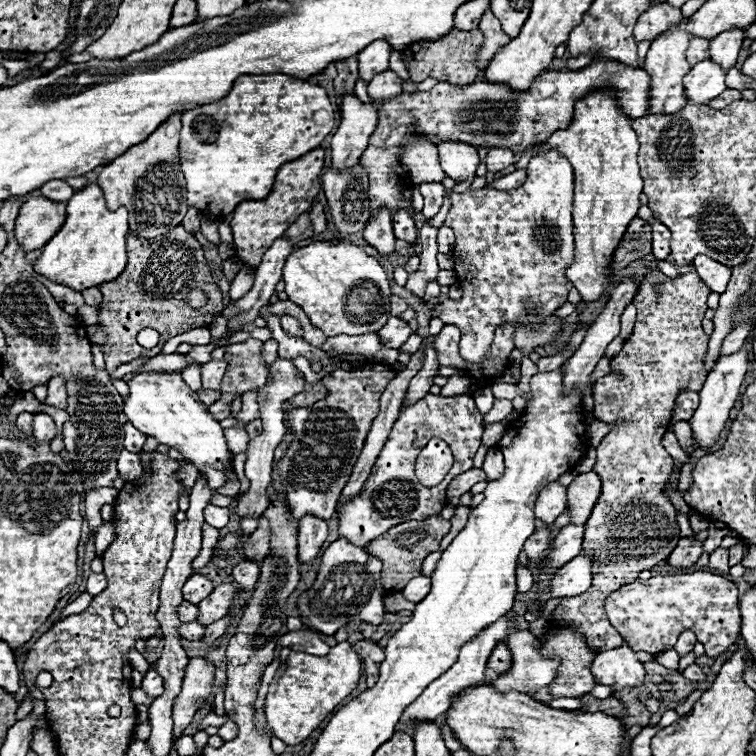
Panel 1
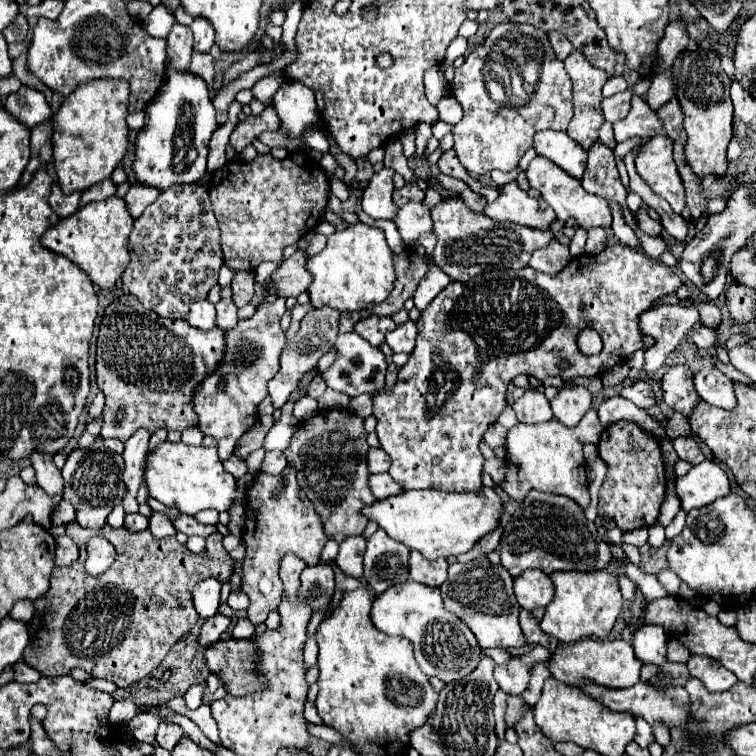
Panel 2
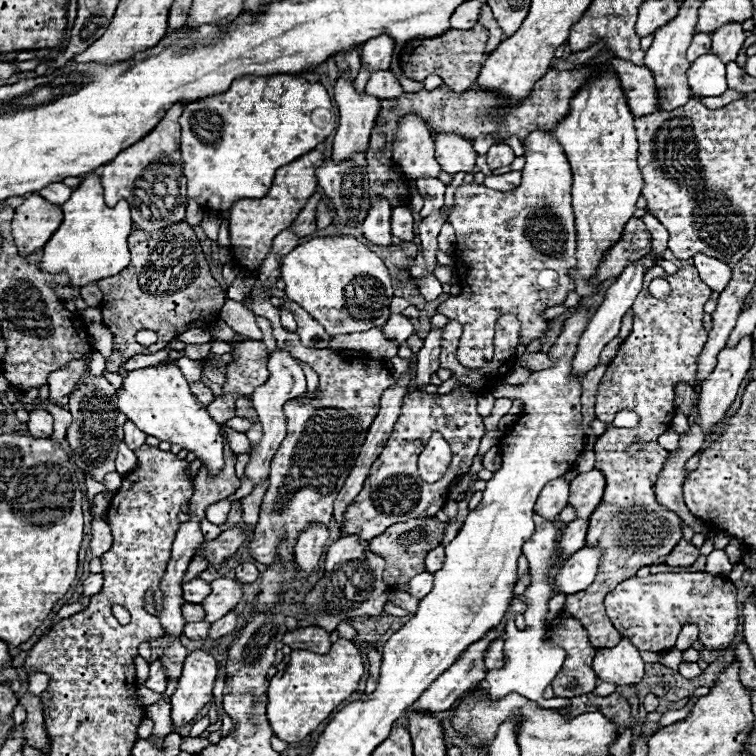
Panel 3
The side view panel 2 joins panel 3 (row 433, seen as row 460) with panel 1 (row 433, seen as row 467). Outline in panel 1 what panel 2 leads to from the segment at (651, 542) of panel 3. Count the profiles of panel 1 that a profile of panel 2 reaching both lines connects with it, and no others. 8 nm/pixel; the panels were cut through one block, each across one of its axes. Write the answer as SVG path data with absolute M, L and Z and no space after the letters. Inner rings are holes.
M660 270L646 274L632 302L638 310L634 332L610 360L612 372L600 378L592 390L594 416L612 424L612 430L596 446L598 460L594 472L602 478L602 492L586 522L582 542L582 550L596 556L594 580L588 592L564 598L552 614L554 626L574 624L592 650L618 648L624 642L604 614L608 594L620 588L620 584L636 580L642 570L662 564L680 540L676 510L662 494L672 458L660 446L660 438L668 432L678 392L682 388L698 392L706 380L702 360L704 348L708 348L708 334L702 330L702 320L710 292L696 272L676 278L664 276ZM658 282L666 284L662 294L652 290ZM620 418L626 418L628 424L616 426L614 422Z

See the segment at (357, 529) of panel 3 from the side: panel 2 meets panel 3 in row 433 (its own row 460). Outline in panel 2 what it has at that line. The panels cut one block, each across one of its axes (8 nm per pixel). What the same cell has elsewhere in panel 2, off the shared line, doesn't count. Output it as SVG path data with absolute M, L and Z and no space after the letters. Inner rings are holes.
M614 244L614 246L606 246L600 254L596 256L576 256L568 262L568 266L564 270L560 270L558 274L542 274L536 272L534 268L526 266L522 270L504 270L504 272L488 272L488 274L480 274L474 276L468 282L452 282L448 284L430 304L428 308L424 308L424 312L418 318L418 338L416 338L416 348L412 350L408 362L398 370L398 382L394 386L394 390L390 394L386 392L376 392L374 394L374 416L378 420L376 426L376 434L380 438L380 448L392 458L392 466L390 466L390 476L404 488L404 490L416 490L416 488L434 488L434 490L444 490L444 492L470 492L470 490L478 490L482 486L482 464L484 464L484 456L478 448L482 434L486 432L486 428L490 424L494 424L498 420L498 416L502 414L502 410L506 408L506 386L510 384L510 380L522 372L534 372L534 376L538 380L544 380L548 376L562 376L562 380L570 380L576 376L600 376L602 372L610 370L612 366L620 364L622 360L626 362L636 350L640 350L644 346L642 338L644 334L638 330L638 316L646 310L650 310L650 306L654 304L654 300L658 300L664 294L670 294L674 290L678 290L678 286L682 284L680 276L672 272L672 268L668 268L666 264L662 264L660 260L652 260L648 258L642 250L634 250L622 244ZM582 328L594 328L604 342L604 350L598 356L584 356L580 354L578 346L576 346L576 336ZM566 362L568 366L564 370L560 370L560 364ZM434 458L440 460L440 464L434 464Z

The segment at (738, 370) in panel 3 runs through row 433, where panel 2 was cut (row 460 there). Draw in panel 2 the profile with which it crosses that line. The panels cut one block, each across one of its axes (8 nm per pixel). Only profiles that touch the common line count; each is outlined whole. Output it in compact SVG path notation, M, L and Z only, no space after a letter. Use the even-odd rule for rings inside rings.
M704 460L692 470L676 480L676 492L680 496L682 508L690 512L692 508L702 508L712 504L716 498L730 494L730 482L726 472L714 460Z

